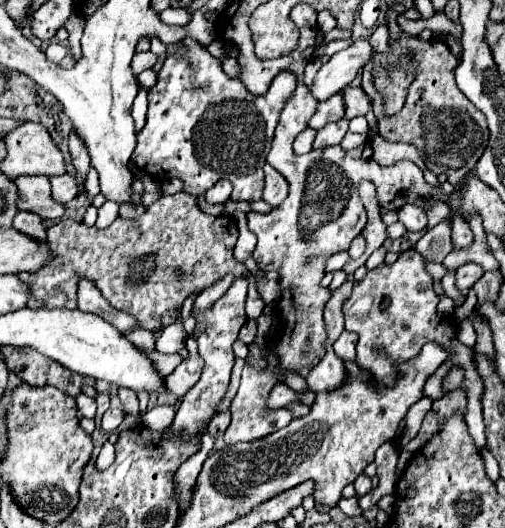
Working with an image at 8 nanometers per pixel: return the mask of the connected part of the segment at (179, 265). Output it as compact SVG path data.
M186 191L162 195L138 219L118 217L106 229L88 227L86 223L74 219L62 219L48 227L46 235L48 245L54 251L54 261L50 261L50 265L44 265L38 273L18 275L34 289L34 297L30 297L28 305L30 309L74 309L78 305L78 281L90 279L112 307L134 315L140 327L148 331L158 331L178 319L178 309L190 295L212 287L228 273L234 273L238 277L244 273L244 265L236 263L232 257L232 249L238 239L236 221L228 215L212 217L204 213L198 207L198 199L194 195L188 195Z

